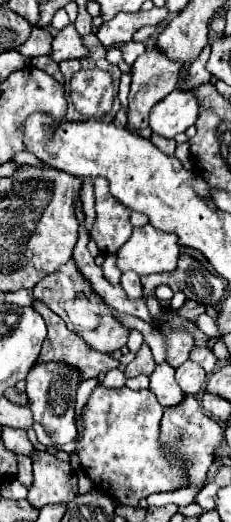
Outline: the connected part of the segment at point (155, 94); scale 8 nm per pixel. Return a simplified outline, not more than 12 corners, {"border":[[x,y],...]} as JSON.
{"border":[[157,48],[133,62],[127,130],[177,88],[179,62]]}

